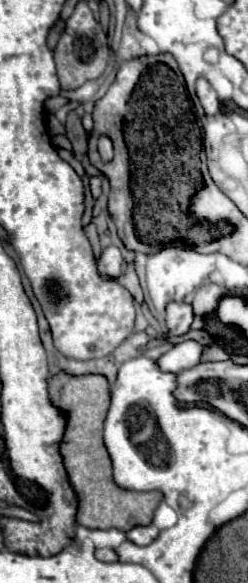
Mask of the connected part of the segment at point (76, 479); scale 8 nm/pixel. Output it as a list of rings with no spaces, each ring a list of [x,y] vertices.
[[[60,371],[50,379],[48,391],[50,391],[52,403],[62,411],[66,411],[68,415],[68,427],[64,433],[60,453],[62,453],[70,483],[78,493],[78,501],[80,501],[76,523],[88,529],[120,529],[120,531],[130,531],[132,527],[138,527],[138,525],[150,525],[152,515],[158,503],[162,501],[162,493],[128,491],[118,487],[112,479],[112,461],[102,439],[102,425],[110,407],[108,379],[96,373],[70,375],[66,371]]]

